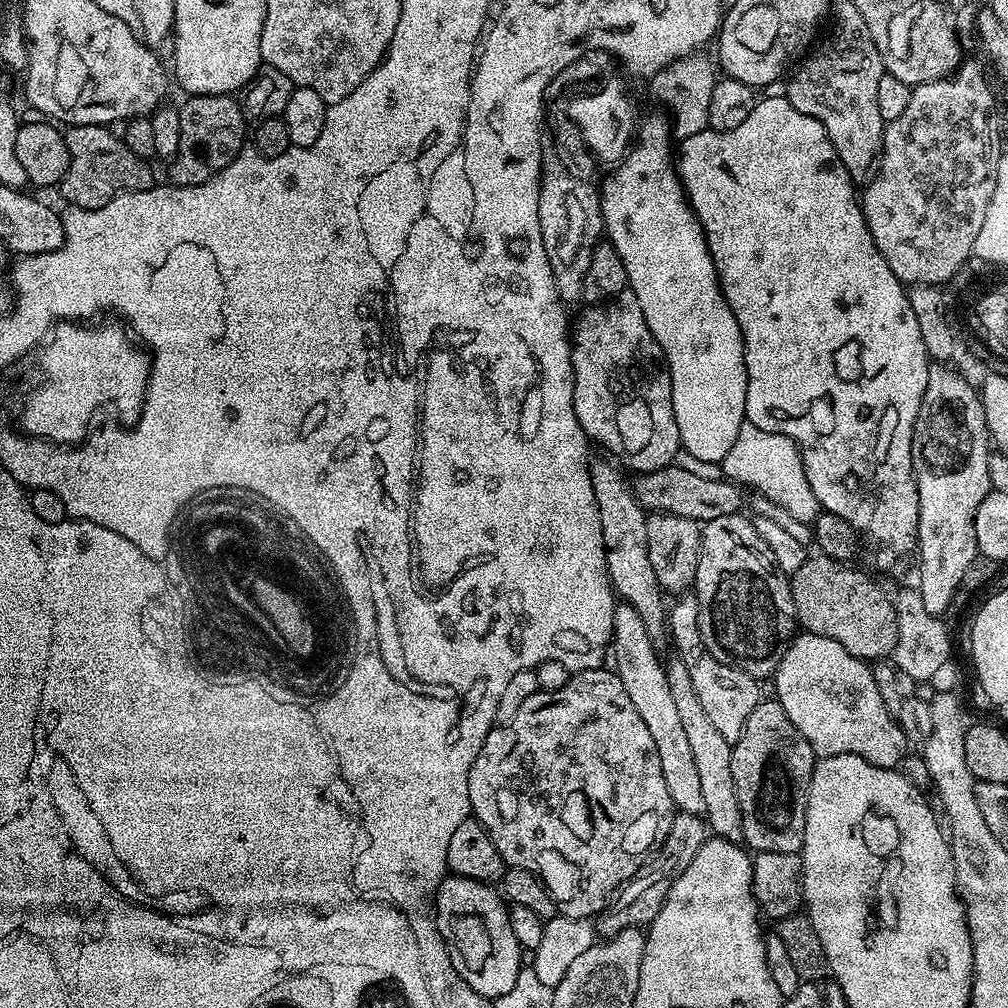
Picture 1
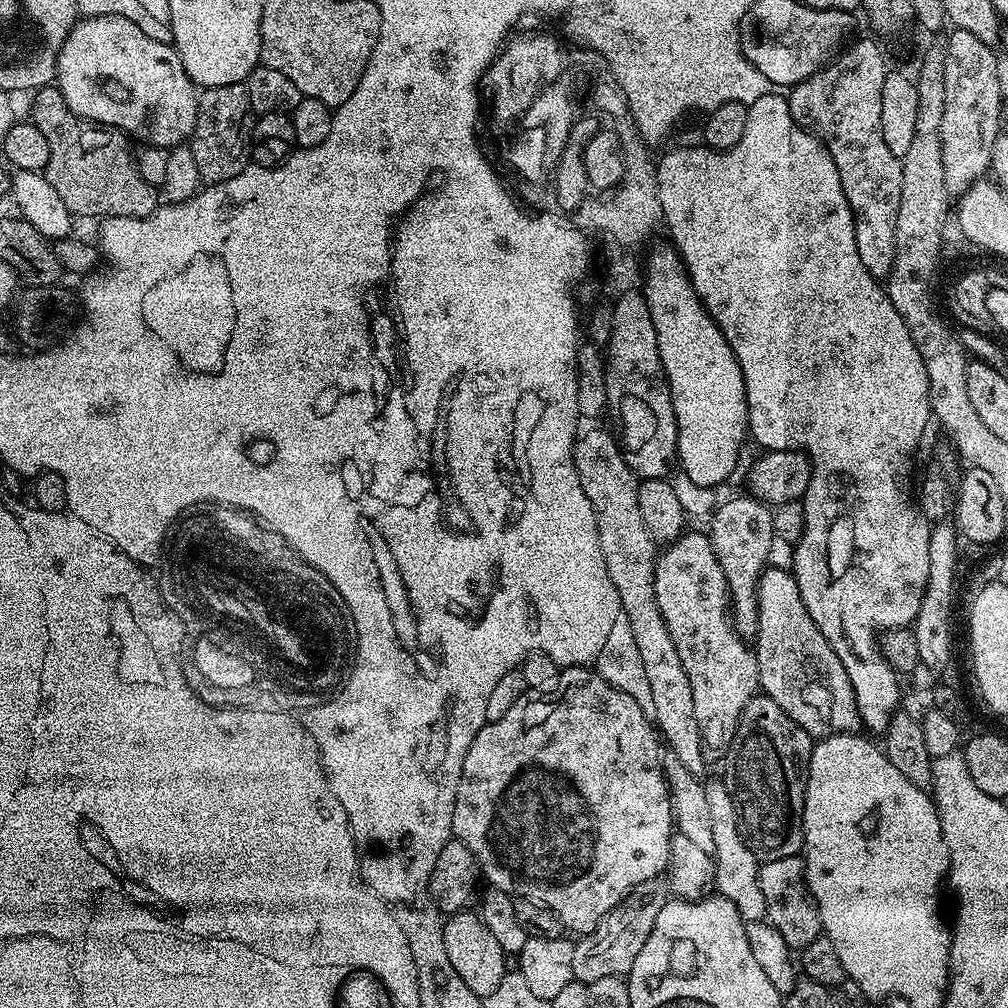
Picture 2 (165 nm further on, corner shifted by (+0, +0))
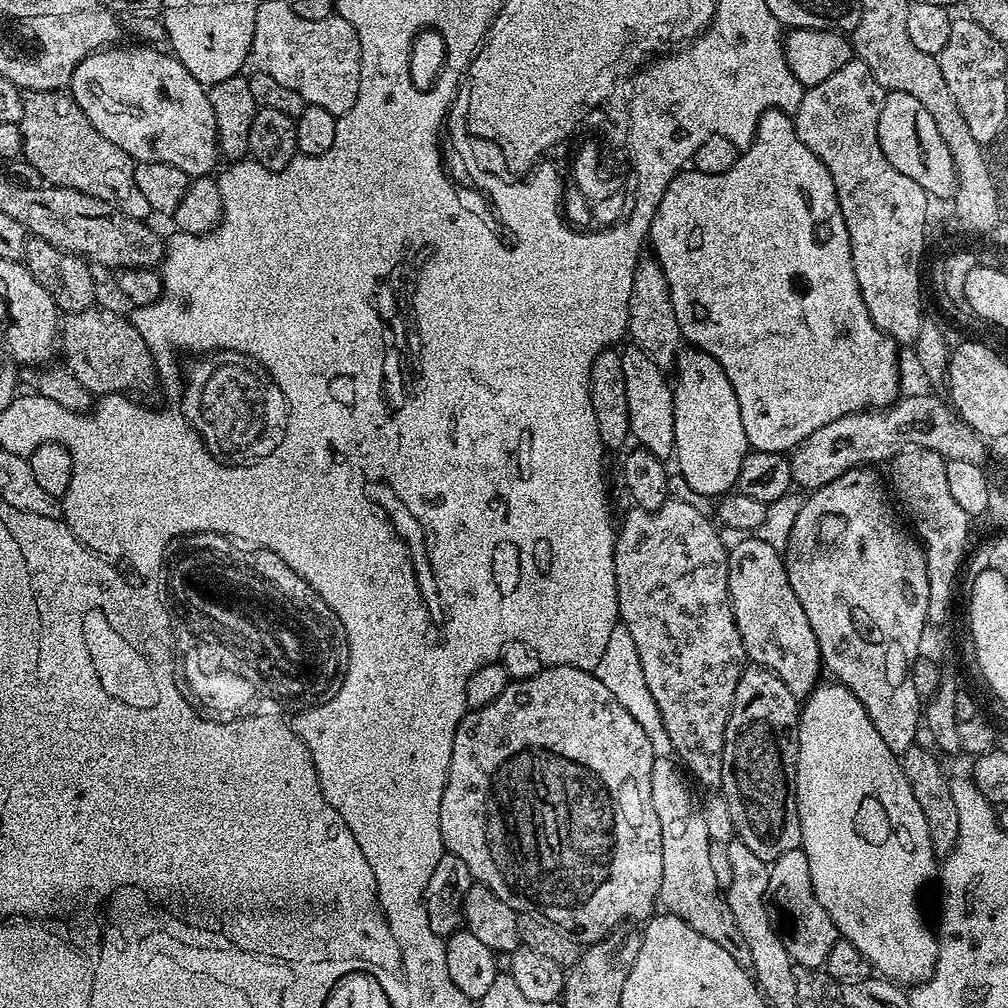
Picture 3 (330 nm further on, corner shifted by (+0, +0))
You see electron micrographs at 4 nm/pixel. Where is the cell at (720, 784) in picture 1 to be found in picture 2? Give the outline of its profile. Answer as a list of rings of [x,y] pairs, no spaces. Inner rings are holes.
[[[723,779],[707,781],[704,784],[706,790],[706,803],[710,814],[712,835],[714,837],[714,850],[711,853],[715,861],[715,891],[725,896],[730,902],[734,902],[734,910],[743,920],[765,919],[766,898],[762,898],[762,886],[760,885],[760,865],[756,855],[750,850],[750,846],[742,838],[740,823],[734,810],[734,802],[726,790]]]

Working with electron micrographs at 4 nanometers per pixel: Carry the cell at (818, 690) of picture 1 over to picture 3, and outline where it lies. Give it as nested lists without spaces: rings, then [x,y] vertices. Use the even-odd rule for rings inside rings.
[[[754,534],[740,538],[736,545],[731,545],[728,554],[728,593],[732,599],[734,622],[738,626],[738,634],[742,638],[744,655],[753,665],[770,670],[782,682],[786,682],[786,690],[798,698],[807,698],[821,683],[822,661],[818,638],[814,638],[814,630],[806,618],[806,610],[802,610],[802,602],[794,594],[788,577],[788,566],[781,549],[770,546],[770,542],[762,542]]]

